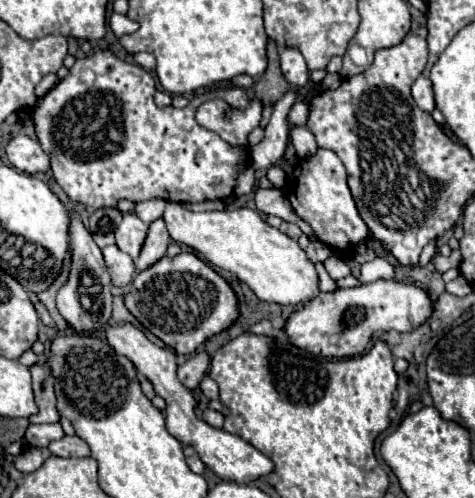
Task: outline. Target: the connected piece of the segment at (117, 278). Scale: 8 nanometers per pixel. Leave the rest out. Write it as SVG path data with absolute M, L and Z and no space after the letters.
M116 244L102 248L102 254L104 254L106 266L108 266L112 284L114 286L120 286L120 288L128 286L132 282L132 276L136 274L134 260L126 252L122 252Z

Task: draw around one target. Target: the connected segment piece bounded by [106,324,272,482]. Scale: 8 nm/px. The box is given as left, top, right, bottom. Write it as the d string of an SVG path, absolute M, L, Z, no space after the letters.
M120 324L120 326L108 326L106 328L106 338L108 344L122 356L126 356L128 360L134 362L136 372L142 374L144 378L148 378L156 390L158 396L162 396L166 400L166 428L168 432L178 438L182 444L192 446L200 460L220 478L230 478L234 482L250 482L260 478L262 474L268 474L272 470L272 462L270 458L266 458L264 454L260 454L254 446L246 444L240 436L236 434L228 434L220 428L212 428L210 424L206 424L204 420L200 420L194 414L194 406L196 400L192 396L190 390L186 390L180 380L176 378L176 356L166 350L166 348L158 348L156 344L152 344L142 330L138 330L132 324Z

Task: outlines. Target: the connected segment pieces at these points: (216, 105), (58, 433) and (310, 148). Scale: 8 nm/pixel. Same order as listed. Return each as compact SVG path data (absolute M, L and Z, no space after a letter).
M210 100L198 108L196 120L204 128L210 128L216 134L220 134L228 144L248 150L248 134L260 124L262 104L254 100L244 112L242 110L226 112L226 110L228 106L222 100Z
M30 424L26 430L26 440L32 446L48 446L54 440L60 440L64 436L62 426L56 424Z
M294 126L290 138L292 138L292 144L294 144L294 148L296 148L298 158L304 160L304 158L316 154L316 150L318 150L316 138L314 138L314 134L312 134L306 126Z

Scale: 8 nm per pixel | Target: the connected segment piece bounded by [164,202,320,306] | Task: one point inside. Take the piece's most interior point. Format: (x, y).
(272, 264)

